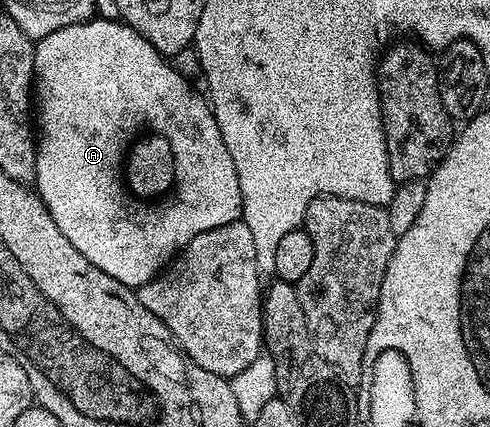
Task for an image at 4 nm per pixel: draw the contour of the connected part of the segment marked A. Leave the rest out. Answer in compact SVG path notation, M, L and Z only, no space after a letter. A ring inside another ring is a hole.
M94 17L94 18L91 18L91 19L89 19L89 20L88 20L88 21L87 21L87 22L85 22L85 23L76 23L76 24L75 24L75 25L67 25L67 29L59 29L59 30L58 30L58 31L56 31L56 32L55 32L55 33L51 33L51 34L50 34L50 35L48 35L48 36L47 36L47 37L43 37L43 38L42 38L42 39L38 39L38 40L36 40L36 43L35 43L35 46L34 46L34 49L33 49L33 73L34 73L34 76L35 76L35 123L36 123L36 126L37 126L37 127L38 127L38 128L39 128L39 135L40 135L40 138L38 138L38 139L37 139L37 140L36 140L36 144L37 144L37 174L36 174L36 176L35 176L35 190L36 190L36 192L37 192L37 194L38 194L38 195L40 195L40 196L41 196L41 200L42 200L42 201L44 201L44 202L45 202L45 207L46 207L46 209L47 209L47 210L48 210L48 211L49 211L49 212L50 212L50 213L51 213L51 217L52 217L52 218L53 218L53 220L54 220L54 221L55 221L55 225L59 225L59 229L63 229L63 237L67 237L67 241L71 241L71 245L75 245L75 249L79 249L79 253L83 253L83 257L87 257L87 261L91 261L91 265L95 265L95 266L96 266L96 267L98 267L98 268L99 268L99 269L103 269L103 273L107 273L107 277L115 277L115 281L119 281L119 282L120 282L120 283L122 283L122 284L123 284L123 285L124 285L124 286L125 286L125 287L132 287L132 288L134 288L134 289L136 289L136 288L138 288L138 287L142 287L142 286L143 286L143 284L144 284L144 283L146 283L146 282L147 282L147 281L151 281L151 280L152 280L152 279L154 279L154 278L155 278L155 276L156 276L156 275L159 275L159 274L161 274L161 272L162 272L162 271L164 271L164 270L165 270L165 268L166 268L166 267L168 267L168 266L169 266L169 264L170 264L170 263L172 263L172 262L173 262L173 260L174 260L174 259L176 259L176 258L177 258L177 256L178 256L178 254L179 254L179 252L181 252L181 250L183 250L183 249L184 249L184 248L185 248L185 246L186 246L186 245L187 245L187 244L189 244L189 242L190 242L190 241L192 241L192 240L193 240L193 238L195 238L195 237L196 237L196 235L202 235L202 234L203 234L203 233L207 233L207 229L219 229L219 228L220 228L220 227L225 227L225 226L226 226L226 225L227 225L227 224L229 224L229 223L236 223L236 222L238 222L238 220L240 220L240 219L241 219L241 190L240 190L240 189L239 189L239 177L238 177L238 176L237 176L237 174L236 174L236 173L235 173L235 161L231 161L231 153L227 153L227 145L226 145L226 144L225 144L225 142L224 142L224 141L223 141L223 133L219 133L219 125L218 125L218 124L217 124L217 122L216 122L216 121L215 121L215 117L214 117L214 116L213 116L213 108L212 108L212 106L211 106L211 104L210 104L210 102L209 102L209 100L208 100L208 98L206 98L206 96L205 96L205 95L204 95L204 94L202 94L202 92L201 92L201 95L200 95L200 93L199 93L199 92L197 92L197 91L196 91L196 89L195 89L195 88L193 88L193 87L192 87L192 85L191 85L191 84L189 84L189 83L188 83L188 81L187 81L187 80L185 80L185 79L184 79L184 77L183 77L183 76L181 76L181 75L180 75L180 73L179 73L179 72L177 72L177 71L176 71L176 69L175 69L175 68L173 68L173 67L172 67L172 65L171 65L171 64L169 64L169 63L172 63L172 62L170 62L170 60L169 60L169 59L168 59L168 58L166 58L166 56L164 56L164 55L162 55L162 54L161 54L161 52L159 52L159 51L157 51L157 50L156 50L156 49L155 49L155 48L154 48L154 47L152 47L152 45L151 45L151 44L150 44L150 43L149 43L149 42L148 42L148 41L147 41L147 40L145 40L145 39L144 39L144 38L143 38L143 36L142 36L142 35L141 35L141 34L140 34L140 33L138 33L138 31L136 31L136 30L135 30L135 29L134 29L134 27L131 27L131 26L129 26L129 24L128 24L128 23L126 23L126 22L124 22L124 21L118 21L118 20L117 20L117 19L116 19L116 18L113 18L113 19L100 19L100 17ZM146 129L148 129L148 130L149 130L149 131L150 131L150 132L152 132L152 134L154 134L154 135L161 135L161 136L162 136L162 137L164 137L164 139L165 139L165 140L167 140L167 142L168 142L168 143L169 143L169 144L170 144L170 145L171 145L171 153L172 153L172 154L173 154L173 160L174 160L174 161L175 161L175 169L176 169L176 170L177 170L177 174L176 174L176 176L175 176L175 192L176 192L176 191L177 191L177 199L169 199L169 198L166 198L166 199L165 199L165 200L164 200L164 201L142 201L142 200L141 200L141 199L140 199L140 198L137 198L137 197L134 197L134 196L133 196L133 195L132 195L132 194L131 194L131 192L130 192L130 190L129 190L129 188L128 188L128 187L126 187L126 186L125 186L125 181L124 181L124 178L123 178L123 160L124 160L124 159L125 159L125 158L126 158L126 155L127 155L127 152L128 152L128 150L129 150L129 148L130 148L130 146L131 146L131 144L132 144L132 143L133 143L133 142L134 142L134 140L136 140L136 139L137 139L137 138L138 138L138 136L140 136L140 135L141 135L141 134L142 134L142 132L144 132L144 131L145 131L145 130L146 130Z

